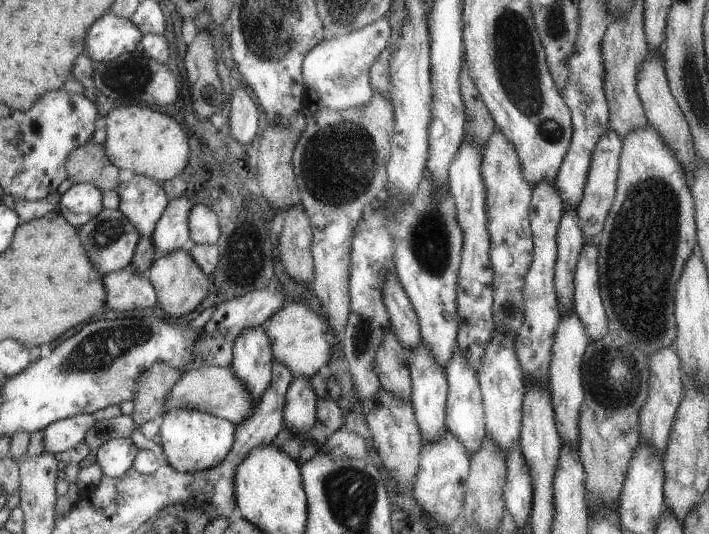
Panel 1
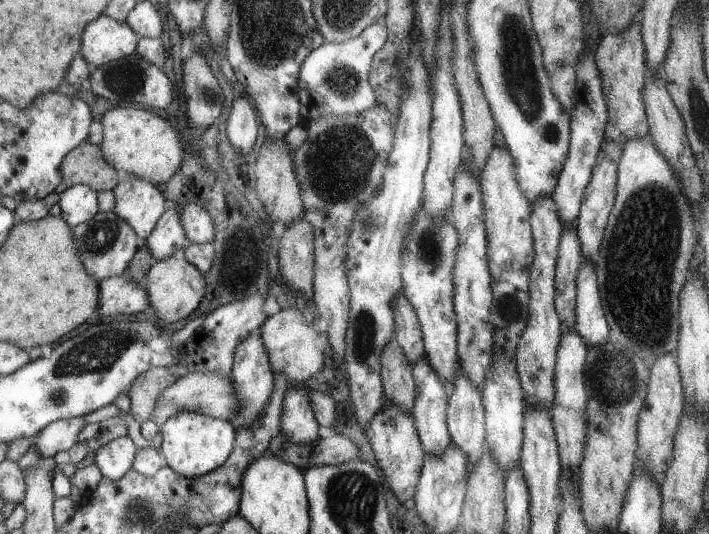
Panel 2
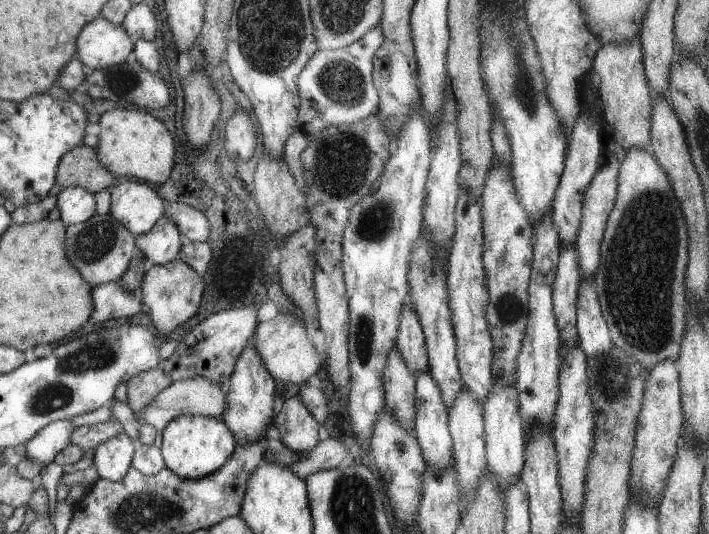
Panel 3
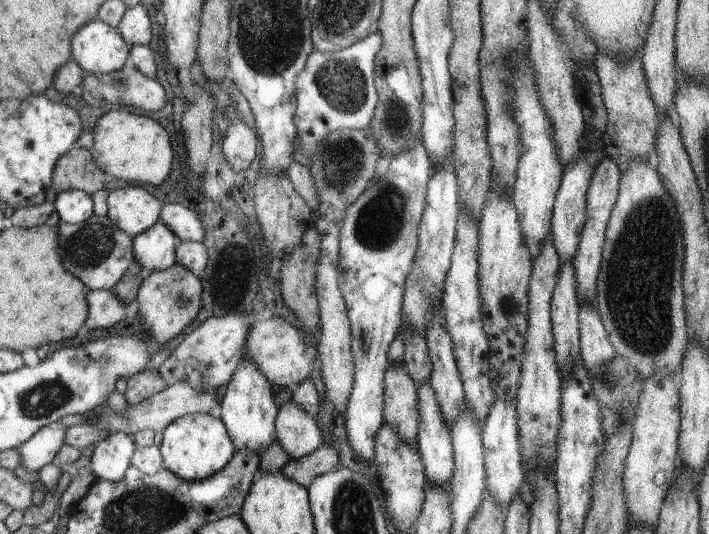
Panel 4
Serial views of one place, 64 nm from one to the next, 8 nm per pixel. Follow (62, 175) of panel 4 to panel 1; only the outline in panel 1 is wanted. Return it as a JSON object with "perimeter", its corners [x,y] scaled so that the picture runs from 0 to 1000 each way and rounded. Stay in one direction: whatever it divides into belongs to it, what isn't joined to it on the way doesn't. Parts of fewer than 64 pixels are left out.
{"perimeter":[[[123,266],[117,277],[106,277],[100,296],[94,300],[94,337],[100,345],[131,345],[142,363],[168,352],[168,345],[171,345],[168,341],[168,322],[171,318],[151,296],[148,270]]]}

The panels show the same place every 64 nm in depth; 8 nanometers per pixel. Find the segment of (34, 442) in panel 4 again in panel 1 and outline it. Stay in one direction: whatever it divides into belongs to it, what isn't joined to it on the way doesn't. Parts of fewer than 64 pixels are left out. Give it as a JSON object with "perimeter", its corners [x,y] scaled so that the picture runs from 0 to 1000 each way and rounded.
{"perimeter":[[[111,775],[100,779],[94,787],[80,787],[69,801],[61,805],[61,843],[72,850],[83,850],[92,843],[106,839],[109,831],[117,828],[120,809],[134,794],[131,779],[126,775]]]}

